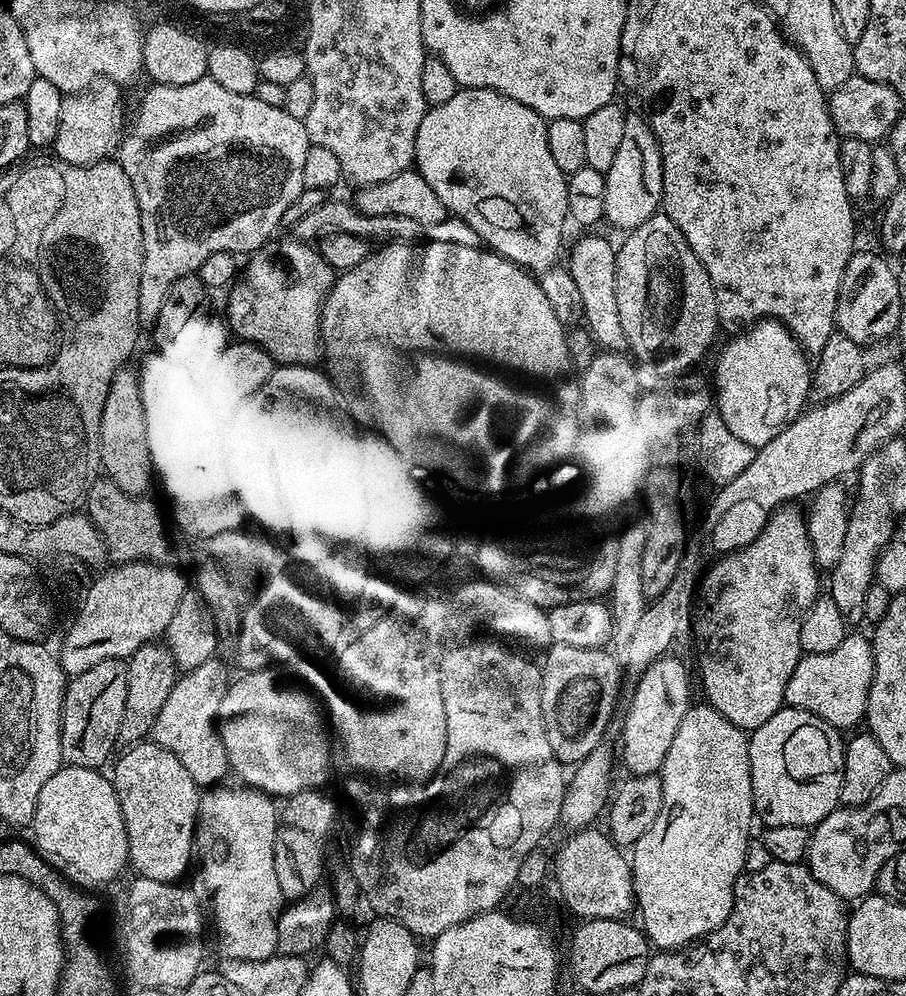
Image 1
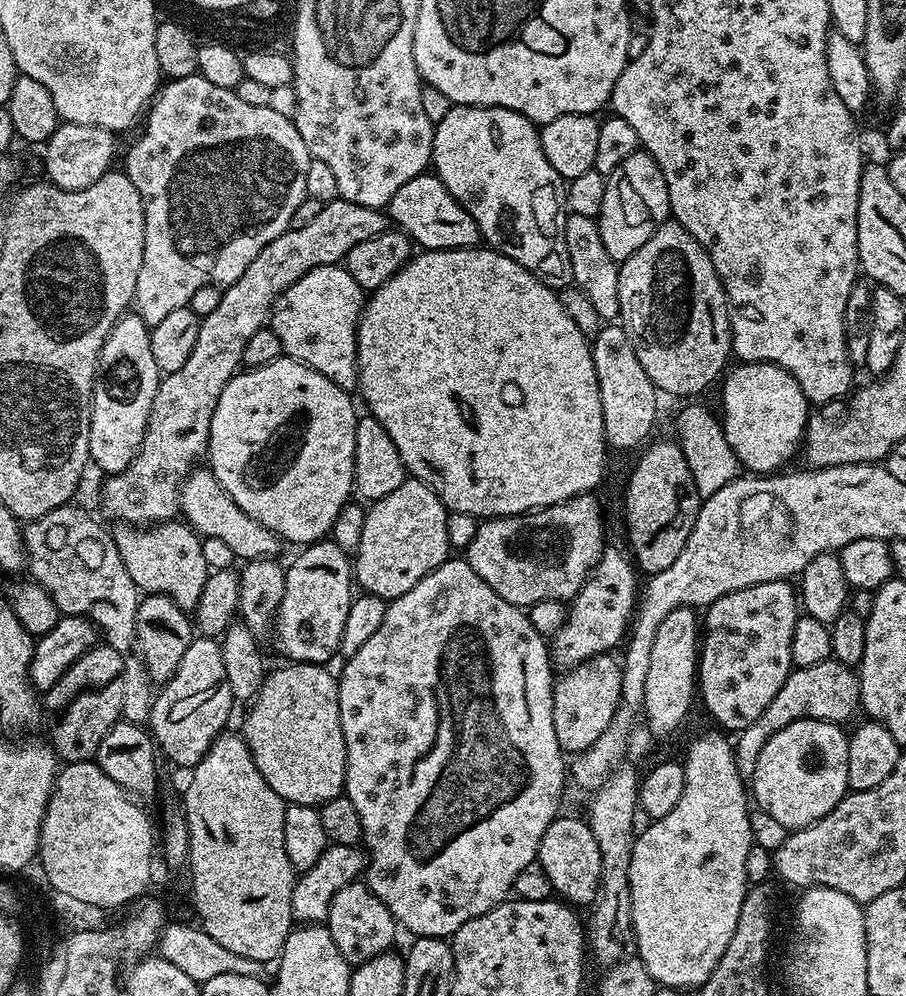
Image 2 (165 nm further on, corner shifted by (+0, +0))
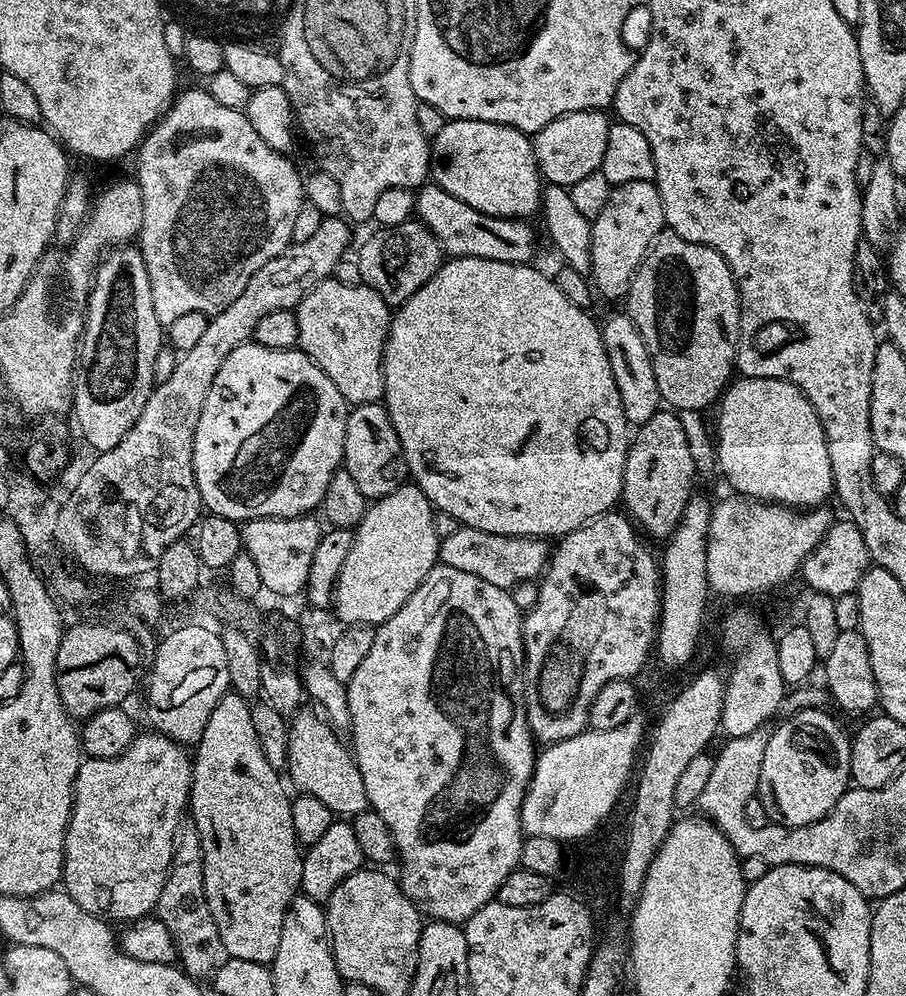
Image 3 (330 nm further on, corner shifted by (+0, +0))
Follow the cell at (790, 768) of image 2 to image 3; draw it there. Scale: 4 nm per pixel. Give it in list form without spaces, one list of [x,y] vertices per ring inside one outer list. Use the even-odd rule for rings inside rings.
[[[819,708],[797,711],[776,729],[771,729],[768,738],[766,758],[762,758],[758,795],[766,806],[769,817],[789,830],[803,830],[810,822],[818,822],[818,818],[826,815],[850,787],[852,745],[849,737],[844,737],[843,730],[836,725],[835,718],[826,713],[827,711]]]

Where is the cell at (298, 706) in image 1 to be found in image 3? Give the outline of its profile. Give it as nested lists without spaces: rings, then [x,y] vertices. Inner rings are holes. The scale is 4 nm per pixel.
[[[300,710],[293,716],[288,725],[288,767],[286,769],[287,779],[292,779],[291,787],[297,793],[305,796],[318,798],[330,810],[340,818],[351,818],[357,816],[359,812],[369,811],[370,805],[366,798],[366,782],[362,782],[362,774],[356,765],[355,755],[350,751],[349,745],[339,740],[337,729],[333,728],[319,711]]]

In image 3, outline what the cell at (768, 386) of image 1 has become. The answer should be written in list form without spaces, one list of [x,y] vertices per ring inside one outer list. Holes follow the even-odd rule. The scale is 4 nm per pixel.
[[[745,376],[736,378],[729,383],[724,389],[719,401],[720,421],[717,422],[716,428],[714,424],[714,443],[716,446],[716,459],[718,461],[719,475],[724,475],[728,479],[728,484],[733,493],[752,497],[755,500],[763,500],[774,504],[791,506],[796,510],[813,509],[825,503],[827,496],[833,495],[832,471],[830,470],[830,454],[826,454],[826,438],[822,430],[822,422],[818,418],[818,414],[814,410],[814,406],[806,397],[798,391],[793,384],[785,380],[763,380],[762,378],[754,378],[753,376]]]

